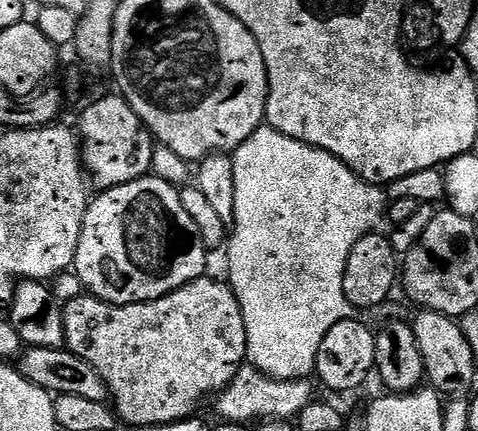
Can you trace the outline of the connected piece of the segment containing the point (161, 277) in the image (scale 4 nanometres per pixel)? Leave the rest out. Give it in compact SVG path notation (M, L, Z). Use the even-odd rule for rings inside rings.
M146 177L131 181L127 185L113 187L110 191L102 191L90 202L87 213L83 217L83 229L79 233L79 249L73 258L72 270L79 277L82 288L97 299L108 303L146 303L152 299L169 295L173 291L178 291L183 285L202 278L206 274L205 254L207 254L207 248L199 233L199 225L195 225L195 221L191 221L191 213L187 213L187 209L183 209L180 190L174 184L162 179Z

